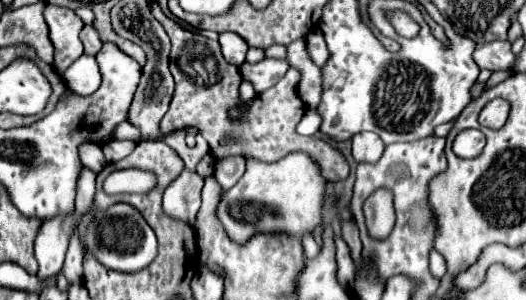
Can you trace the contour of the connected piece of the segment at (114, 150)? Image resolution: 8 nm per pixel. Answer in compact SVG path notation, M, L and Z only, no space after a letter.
M111 141L111 143L105 143L103 145L107 163L115 163L115 161L127 157L133 149L135 149L135 143L133 141Z

